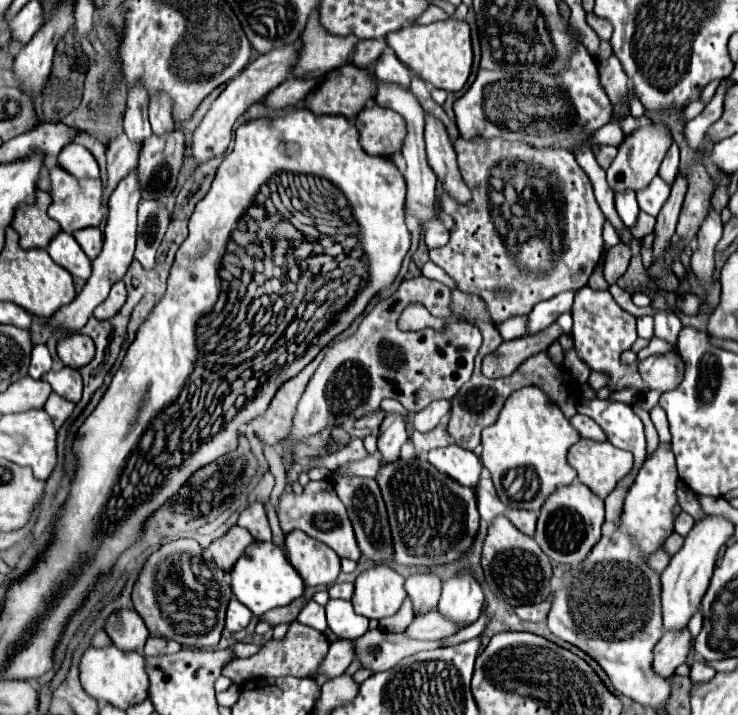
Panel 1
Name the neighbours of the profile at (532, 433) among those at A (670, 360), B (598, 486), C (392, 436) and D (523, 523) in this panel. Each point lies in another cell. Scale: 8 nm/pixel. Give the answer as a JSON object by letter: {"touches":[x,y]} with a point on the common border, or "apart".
{"A":"apart","B":{"touches":[567,460]},"C":"apart","D":{"touches":[532,510]}}

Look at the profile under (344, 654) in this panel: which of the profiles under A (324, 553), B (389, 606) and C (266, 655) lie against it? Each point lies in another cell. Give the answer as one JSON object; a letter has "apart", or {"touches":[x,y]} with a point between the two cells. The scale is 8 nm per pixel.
{"A":"apart","B":"apart","C":{"touches":[323,658]}}

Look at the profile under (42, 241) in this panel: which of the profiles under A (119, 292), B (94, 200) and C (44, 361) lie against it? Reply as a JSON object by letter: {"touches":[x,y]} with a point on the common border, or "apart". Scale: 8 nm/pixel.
{"A":"apart","B":{"touches":[49,215]},"C":"apart"}

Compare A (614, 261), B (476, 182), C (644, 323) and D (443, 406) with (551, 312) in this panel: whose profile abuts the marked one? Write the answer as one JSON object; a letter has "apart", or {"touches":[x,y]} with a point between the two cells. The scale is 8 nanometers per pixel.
{"A":"apart","B":{"touches":[549,298]},"C":"apart","D":"apart"}

